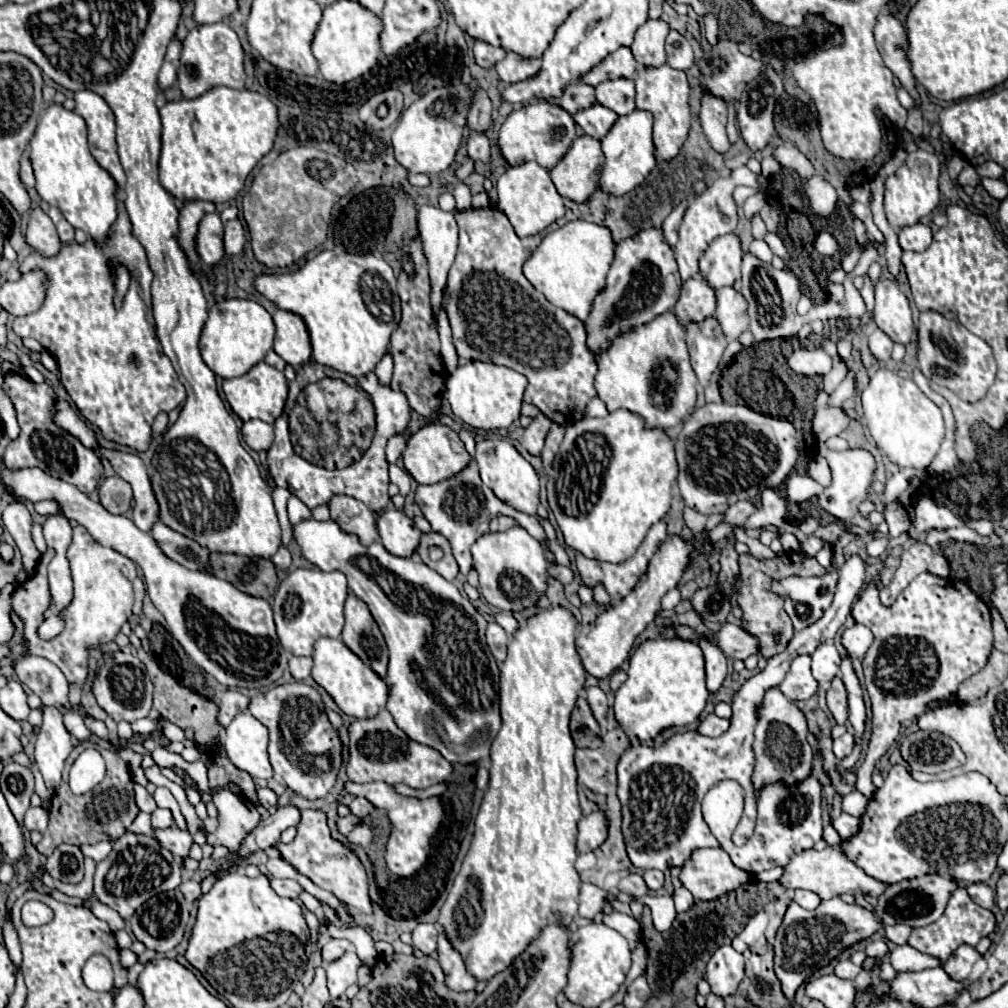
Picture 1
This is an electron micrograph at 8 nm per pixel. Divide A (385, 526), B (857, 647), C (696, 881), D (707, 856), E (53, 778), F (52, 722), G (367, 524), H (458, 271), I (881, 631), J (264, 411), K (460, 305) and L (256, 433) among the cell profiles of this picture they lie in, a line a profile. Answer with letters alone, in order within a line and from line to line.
A
B
C D
E F
G
H K
I
J
L

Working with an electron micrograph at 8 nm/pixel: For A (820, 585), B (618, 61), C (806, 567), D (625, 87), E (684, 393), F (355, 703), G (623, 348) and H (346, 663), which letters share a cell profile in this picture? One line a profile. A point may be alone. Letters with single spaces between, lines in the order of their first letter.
A
B
C
D
E G
F H

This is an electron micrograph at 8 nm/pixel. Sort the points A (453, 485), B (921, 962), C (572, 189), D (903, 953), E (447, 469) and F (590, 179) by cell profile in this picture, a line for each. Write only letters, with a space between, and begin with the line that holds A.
A
B D
C F
E

